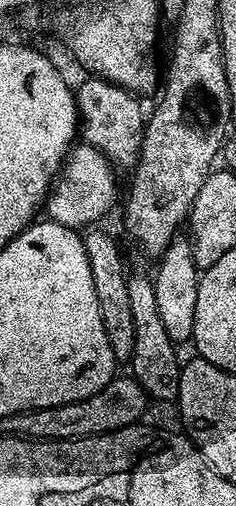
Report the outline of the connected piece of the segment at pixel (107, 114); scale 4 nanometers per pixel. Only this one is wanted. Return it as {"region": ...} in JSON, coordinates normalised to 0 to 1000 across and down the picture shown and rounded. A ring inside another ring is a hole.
{"region":[[[373,150],[360,156],[314,178],[335,271],[458,310],[479,330],[572,330],[576,318],[593,314],[619,247],[619,217],[593,211],[597,196],[559,180],[525,178],[441,154]]]}

